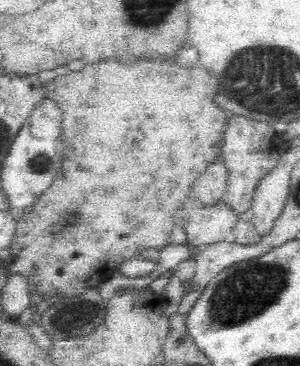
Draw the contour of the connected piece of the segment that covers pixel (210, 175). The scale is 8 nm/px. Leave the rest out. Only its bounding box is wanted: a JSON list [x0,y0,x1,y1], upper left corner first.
[193,162,227,204]

